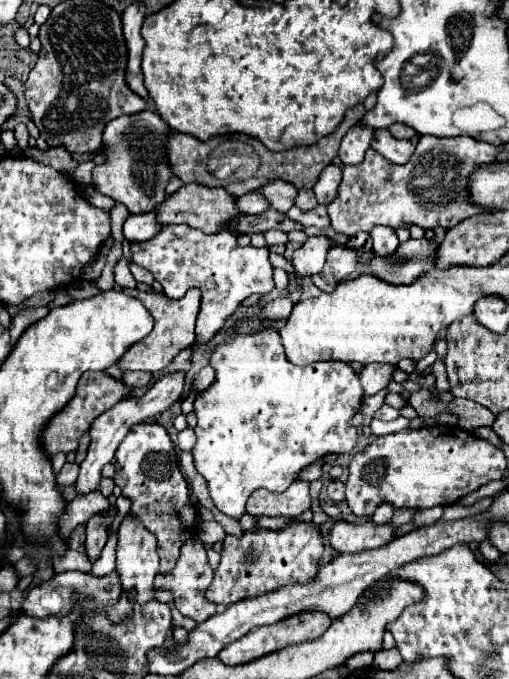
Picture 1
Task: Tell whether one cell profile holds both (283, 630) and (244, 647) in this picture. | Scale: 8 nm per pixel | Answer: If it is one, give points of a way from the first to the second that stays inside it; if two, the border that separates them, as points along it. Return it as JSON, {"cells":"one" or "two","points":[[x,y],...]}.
{"cells":"one","points":[[255,639]]}

